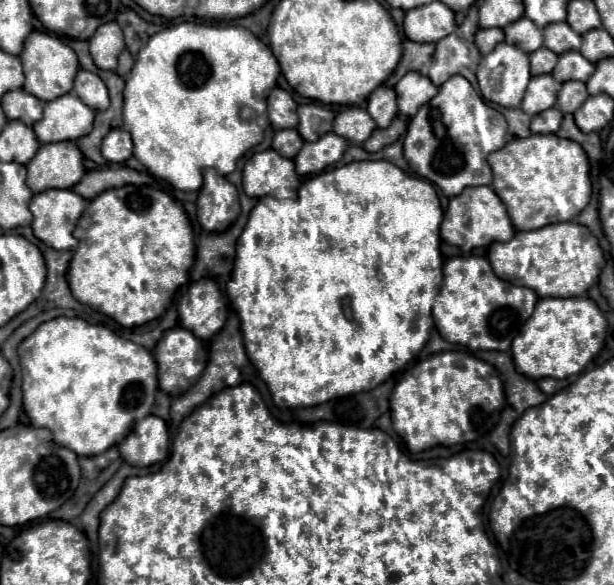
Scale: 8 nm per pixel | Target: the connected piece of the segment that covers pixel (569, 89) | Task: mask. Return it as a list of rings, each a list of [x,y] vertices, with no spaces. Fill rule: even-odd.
[[[566,81],[558,93],[558,109],[562,113],[574,113],[588,99],[586,83],[582,81]]]

